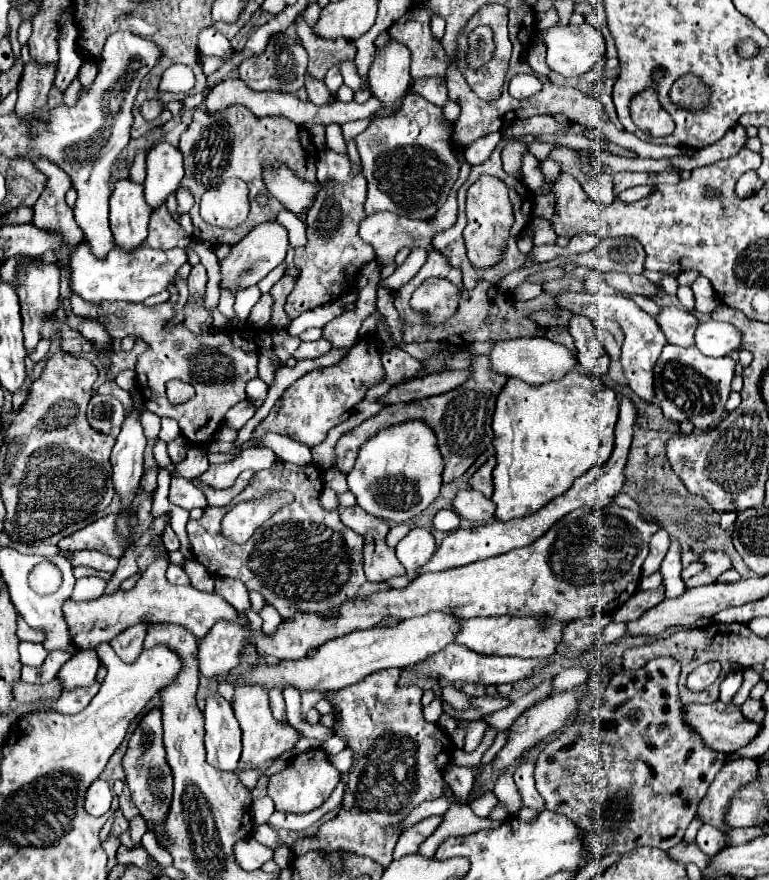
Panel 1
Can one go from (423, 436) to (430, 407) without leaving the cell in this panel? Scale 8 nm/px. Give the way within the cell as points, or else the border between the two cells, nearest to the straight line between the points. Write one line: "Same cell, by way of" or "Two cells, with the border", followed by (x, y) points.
Two cells, with the border (385, 430), (410, 420), (423, 420), (425, 423), (428, 423), (428, 426), (432, 428), (436, 435), (438, 450), (444, 461), (443, 471)

